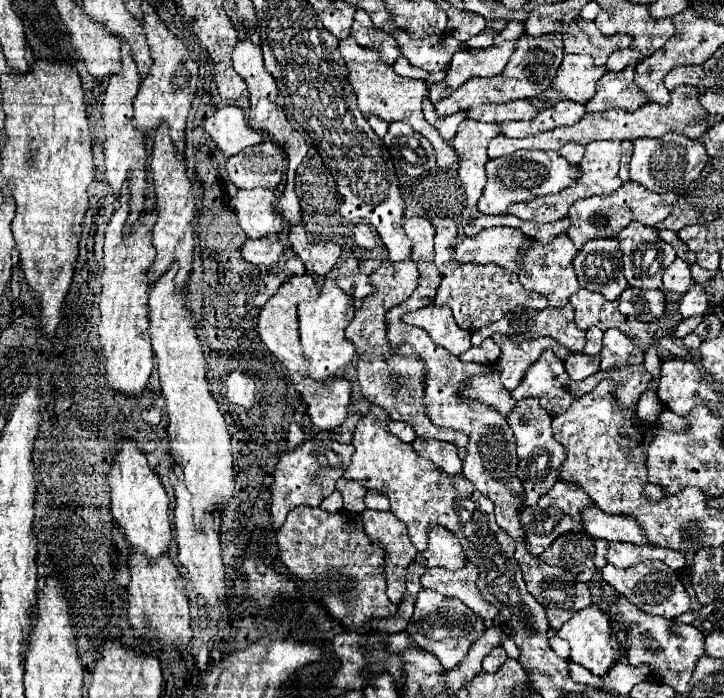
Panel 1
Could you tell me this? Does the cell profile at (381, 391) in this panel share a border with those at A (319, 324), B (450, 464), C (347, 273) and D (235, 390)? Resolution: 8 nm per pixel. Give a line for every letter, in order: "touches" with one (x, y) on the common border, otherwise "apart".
A: touches (346, 336)
B: touches (438, 440)
C: touches (370, 281)
D: apart

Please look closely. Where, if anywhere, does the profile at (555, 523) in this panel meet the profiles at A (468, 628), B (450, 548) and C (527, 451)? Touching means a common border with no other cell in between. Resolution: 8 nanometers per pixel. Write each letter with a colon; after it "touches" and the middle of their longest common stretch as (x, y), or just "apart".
A: apart
B: apart
C: touches (542, 495)

